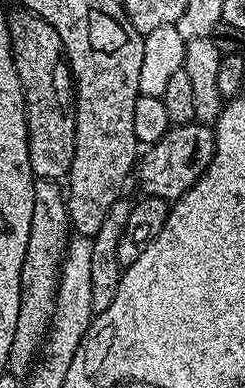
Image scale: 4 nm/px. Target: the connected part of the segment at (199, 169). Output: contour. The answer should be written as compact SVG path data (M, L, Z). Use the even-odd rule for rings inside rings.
M180 123L169 128L165 137L150 144L146 151L137 163L137 179L139 175L142 194L174 201L181 198L205 173L215 152L215 133L205 123ZM146 151L147 156L145 156Z

